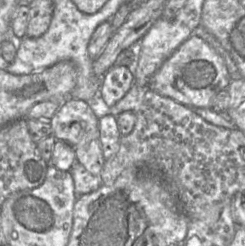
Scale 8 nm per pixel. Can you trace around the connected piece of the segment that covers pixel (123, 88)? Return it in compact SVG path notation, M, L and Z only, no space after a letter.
M113 65L101 78L101 96L111 108L130 90L134 84L134 74L126 65Z

